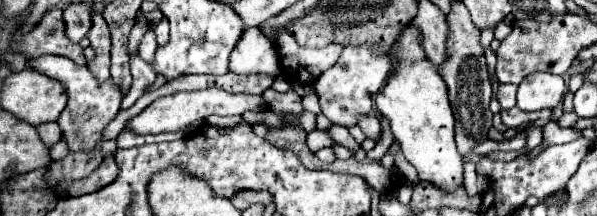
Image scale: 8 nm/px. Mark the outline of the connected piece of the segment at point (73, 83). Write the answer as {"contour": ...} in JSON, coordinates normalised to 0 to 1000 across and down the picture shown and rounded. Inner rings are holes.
{"contour":[[[65,255],[59,273],[49,273],[45,310],[62,338],[72,338],[85,366],[95,366],[106,394],[106,412],[116,449],[116,477],[112,477],[116,495],[106,505],[106,532],[99,542],[95,569],[99,569],[99,588],[106,606],[106,644],[112,653],[119,699],[149,699],[159,671],[169,671],[173,718],[189,718],[196,699],[193,653],[169,644],[173,588],[196,532],[196,514],[203,495],[203,458],[206,458],[199,403],[186,366],[176,375],[173,394],[166,394],[162,375],[156,375],[156,347],[149,347],[142,301],[129,310],[119,273],[95,264],[95,255]]]}

